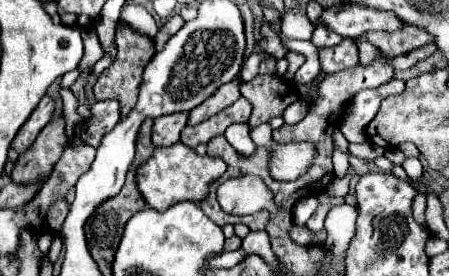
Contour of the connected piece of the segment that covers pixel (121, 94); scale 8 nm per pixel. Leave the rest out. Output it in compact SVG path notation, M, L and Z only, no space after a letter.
M121 22L117 26L117 32L115 32L115 48L117 48L117 54L113 58L113 64L103 70L103 74L97 78L97 84L95 84L93 90L95 90L95 100L113 98L121 106L121 116L127 116L133 110L133 106L137 104L141 74L143 74L143 68L147 66L147 62L153 58L155 48L153 48L153 40L149 36L143 36L143 34L135 32L125 22Z

